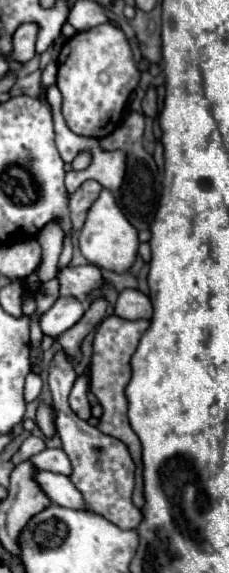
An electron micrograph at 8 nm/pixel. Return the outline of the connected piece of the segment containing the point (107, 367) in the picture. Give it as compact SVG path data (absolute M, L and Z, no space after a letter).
M109 316L105 318L95 334L95 342L93 342L93 360L91 360L91 392L97 396L97 400L103 406L103 416L101 416L101 424L99 430L103 430L105 434L111 434L115 438L119 438L121 442L125 442L131 450L131 456L137 464L137 486L135 486L135 494L133 494L133 502L135 506L143 506L145 498L143 498L143 460L141 460L141 442L137 438L137 434L131 428L131 436L129 436L129 418L127 418L127 396L125 396L125 386L131 380L131 356L143 336L143 332L149 328L149 320L123 320L117 316Z

